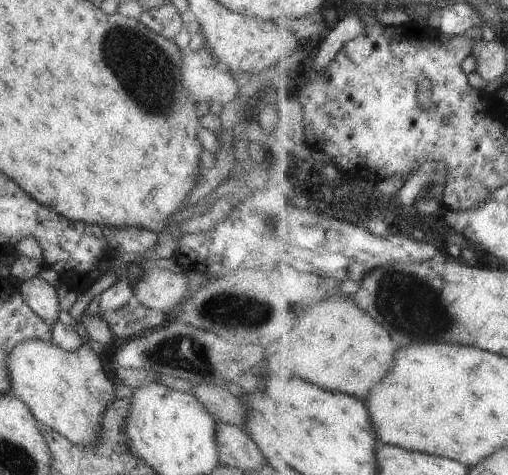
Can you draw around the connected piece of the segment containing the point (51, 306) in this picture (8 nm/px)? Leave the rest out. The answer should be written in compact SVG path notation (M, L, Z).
M35 276L31 277L29 281L20 283L19 289L25 303L31 307L35 315L53 329L57 325L55 321L59 319L59 313L61 313L56 288L49 285L45 279Z

